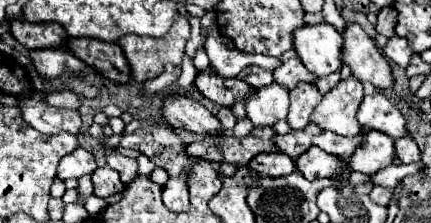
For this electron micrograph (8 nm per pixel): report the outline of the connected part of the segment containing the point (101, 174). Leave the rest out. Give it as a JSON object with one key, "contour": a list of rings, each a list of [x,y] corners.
{"contour":[[[109,166],[97,168],[93,172],[93,186],[95,186],[93,194],[101,196],[101,198],[109,198],[109,196],[113,196],[117,192],[123,192],[123,188],[125,188],[125,184],[121,182],[119,174]]]}

